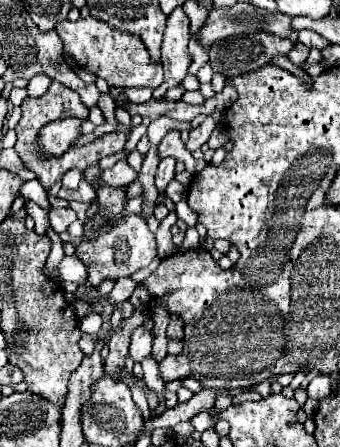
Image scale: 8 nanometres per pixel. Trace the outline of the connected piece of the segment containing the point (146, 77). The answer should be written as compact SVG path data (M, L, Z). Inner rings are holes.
M95 17L79 19L79 21L61 21L55 31L63 39L65 53L69 53L77 65L101 79L105 79L111 87L151 87L157 89L163 81L163 65L153 63L145 43L131 33L121 29L113 29Z

